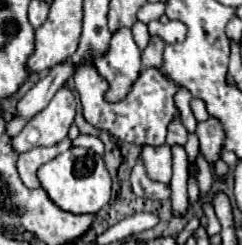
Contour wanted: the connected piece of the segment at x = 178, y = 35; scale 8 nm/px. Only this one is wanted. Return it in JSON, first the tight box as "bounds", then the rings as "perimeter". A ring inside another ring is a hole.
{"bounds":[148,20,186,44],"perimeter":[[[156,20],[156,22],[148,24],[148,30],[150,30],[150,36],[160,36],[168,44],[182,42],[186,38],[186,26],[178,20],[170,20],[168,24],[160,24]]]}

